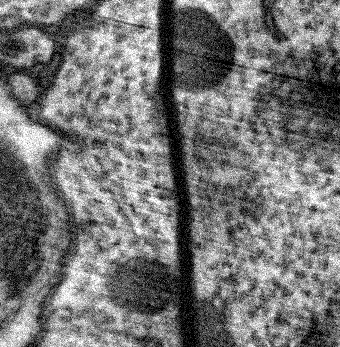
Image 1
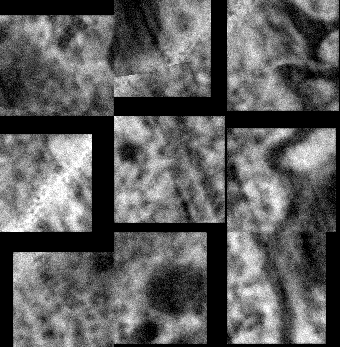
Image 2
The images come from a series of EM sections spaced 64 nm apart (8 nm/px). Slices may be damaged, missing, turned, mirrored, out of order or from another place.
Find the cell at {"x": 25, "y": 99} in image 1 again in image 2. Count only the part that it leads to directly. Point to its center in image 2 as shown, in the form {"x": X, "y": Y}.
{"x": 318, "y": 91}

